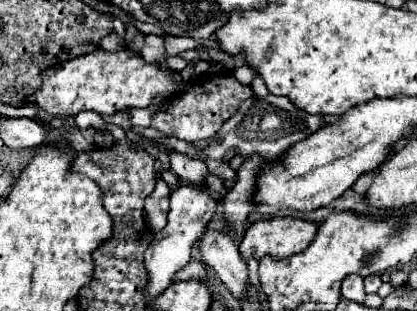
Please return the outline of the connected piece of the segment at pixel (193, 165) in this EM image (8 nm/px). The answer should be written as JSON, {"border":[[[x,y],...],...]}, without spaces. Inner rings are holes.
{"border":[[[167,153],[171,159],[171,171],[185,183],[203,185],[207,175],[207,165],[201,159],[183,157],[183,153]]]}

